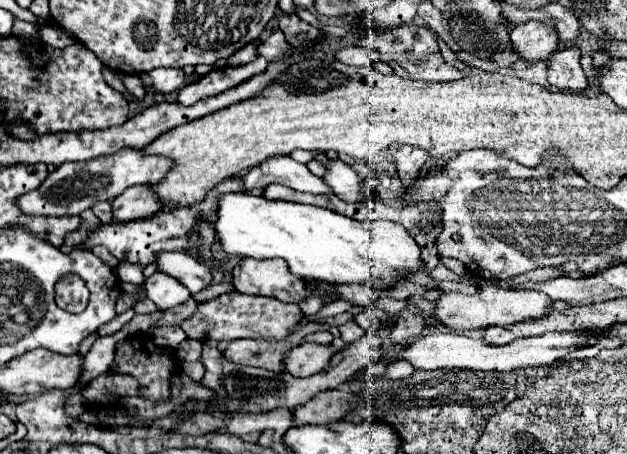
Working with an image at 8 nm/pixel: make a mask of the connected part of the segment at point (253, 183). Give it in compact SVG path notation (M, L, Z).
M269 158L263 162L263 166L255 166L255 170L249 170L241 176L241 184L245 192L261 190L267 184L283 184L299 192L311 192L311 194L333 194L333 190L325 184L323 178L315 176L305 164L295 162L293 158Z

